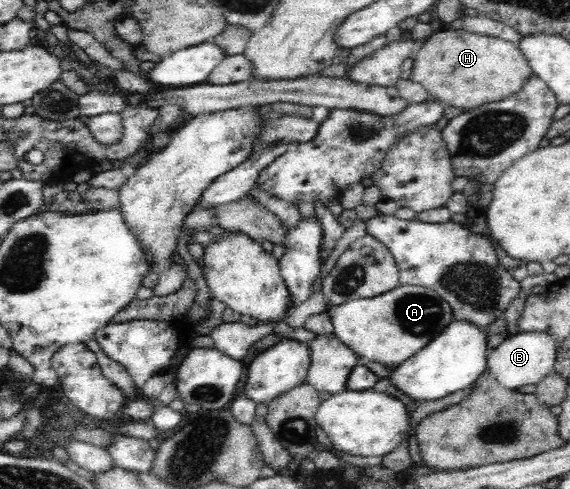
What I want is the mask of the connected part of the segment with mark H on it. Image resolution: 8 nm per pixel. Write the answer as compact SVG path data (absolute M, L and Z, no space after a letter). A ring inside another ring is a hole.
M448 27L446 31L434 33L418 51L414 57L414 67L410 81L420 83L428 89L427 101L442 102L446 106L461 107L462 109L474 109L476 106L484 105L488 102L501 101L511 97L520 91L521 87L534 76L527 58L517 48L517 45L498 39L498 37L488 37L468 33Z

